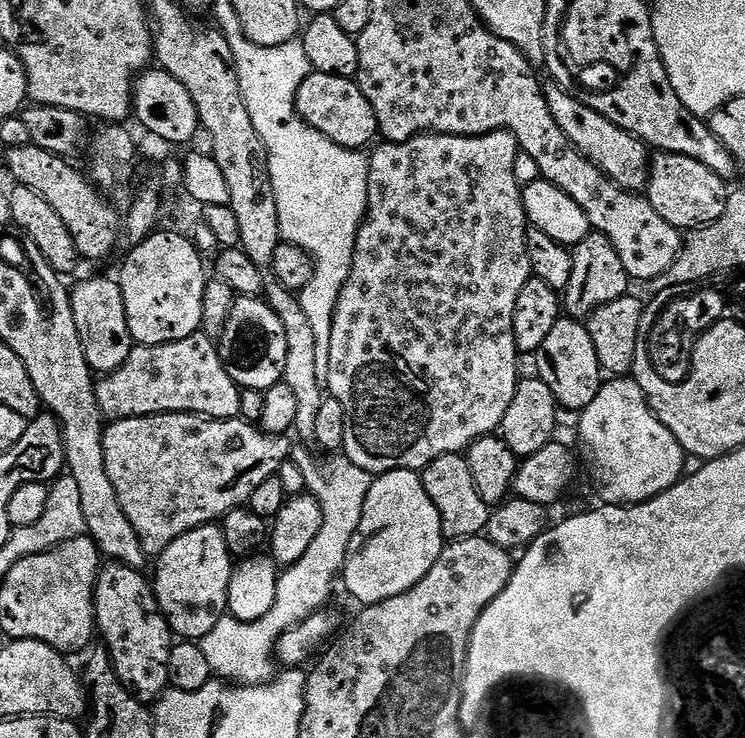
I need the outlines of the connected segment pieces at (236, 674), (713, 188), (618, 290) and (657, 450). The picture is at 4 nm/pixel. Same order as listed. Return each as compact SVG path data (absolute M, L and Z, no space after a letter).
M343 454L325 460L328 461L321 466L320 481L317 482L316 489L314 489L322 506L322 528L318 530L318 538L314 538L310 550L306 550L306 554L302 554L302 558L298 558L298 562L287 565L281 571L274 606L270 606L269 613L260 618L258 622L242 622L238 618L226 614L220 619L218 626L214 626L214 630L210 630L210 634L206 634L203 640L199 641L202 654L206 654L206 658L210 662L213 677L219 678L221 681L231 682L237 686L269 683L278 672L277 665L274 663L274 653L280 635L288 632L294 626L306 622L306 618L321 611L327 605L324 603L332 596L332 587L338 584L338 577L344 570L346 554L350 550L350 538L354 538L354 534L358 530L358 522L362 522L362 506L366 506L366 494L370 494L374 476L373 473L362 470L362 466L354 466L354 462L350 462Z
M656 152L651 157L648 170L646 199L670 226L681 230L705 228L720 220L728 205L729 185L710 166L702 166L694 158L673 152Z
M589 231L582 242L578 242L571 249L572 269L570 282L562 289L562 308L571 319L581 322L587 321L598 306L606 306L606 302L614 302L618 298L629 295L630 281L626 274L626 266L622 266L622 258L618 258L618 250L600 232Z
M612 378L601 383L594 402L590 402L590 406L586 406L580 413L578 435L584 443L584 452L588 455L588 472L600 495L601 505L627 506L653 500L658 494L673 488L684 476L684 447L676 441L674 434L670 434L670 430L666 430L666 426L662 426L662 422L658 422L634 379Z

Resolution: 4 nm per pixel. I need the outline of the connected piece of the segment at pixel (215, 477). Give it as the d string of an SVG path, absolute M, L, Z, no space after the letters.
M164 412L161 416L135 416L125 420L113 420L104 429L104 457L106 458L106 474L110 474L110 482L114 482L114 490L118 494L118 502L122 502L122 510L126 510L126 518L130 518L130 526L134 526L134 534L142 542L142 550L149 558L158 558L182 534L186 534L195 528L201 528L204 524L219 521L227 512L235 508L243 508L247 505L250 494L266 482L266 478L277 475L283 463L290 460L293 455L292 444L287 435L272 436L255 423L243 418L235 420L213 420L207 416L194 416L190 412Z

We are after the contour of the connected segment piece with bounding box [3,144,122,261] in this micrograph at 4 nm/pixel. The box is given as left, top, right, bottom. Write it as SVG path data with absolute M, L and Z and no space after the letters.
M33 144L14 146L3 153L4 164L13 176L16 184L34 190L41 198L46 198L50 206L54 206L62 222L66 222L66 230L70 230L70 238L74 238L74 246L78 246L81 257L88 260L104 260L122 240L122 216L112 209L105 193L87 175L84 176L63 156L50 154L50 150L42 150Z

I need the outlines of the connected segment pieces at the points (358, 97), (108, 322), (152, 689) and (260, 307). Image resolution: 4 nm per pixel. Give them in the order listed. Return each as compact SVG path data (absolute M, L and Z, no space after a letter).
M312 71L302 82L302 86L298 86L296 109L310 127L318 130L318 134L326 134L330 142L343 148L364 150L373 143L372 139L377 139L374 110L370 107L370 102L366 102L366 94L362 94L359 84L347 76Z
M92 276L84 280L75 289L71 289L72 309L74 310L74 326L78 326L78 338L82 342L82 354L86 354L86 362L93 373L107 374L118 370L126 358L130 358L134 341L130 334L130 326L126 322L126 306L122 302L122 290L119 279L108 276Z
M115 562L105 563L101 567L100 573L96 575L96 627L99 635L104 635L105 645L103 644L103 647L108 657L112 659L112 665L118 674L120 684L126 686L126 690L134 694L138 702L152 706L170 688L168 679L170 678L170 654L174 643L174 633L156 600L153 581L149 577L147 580L144 574L139 568L131 568Z
M239 297L230 312L218 347L226 374L230 374L230 378L241 389L265 393L283 381L286 370L286 330L282 330L282 318L274 314L267 299Z

